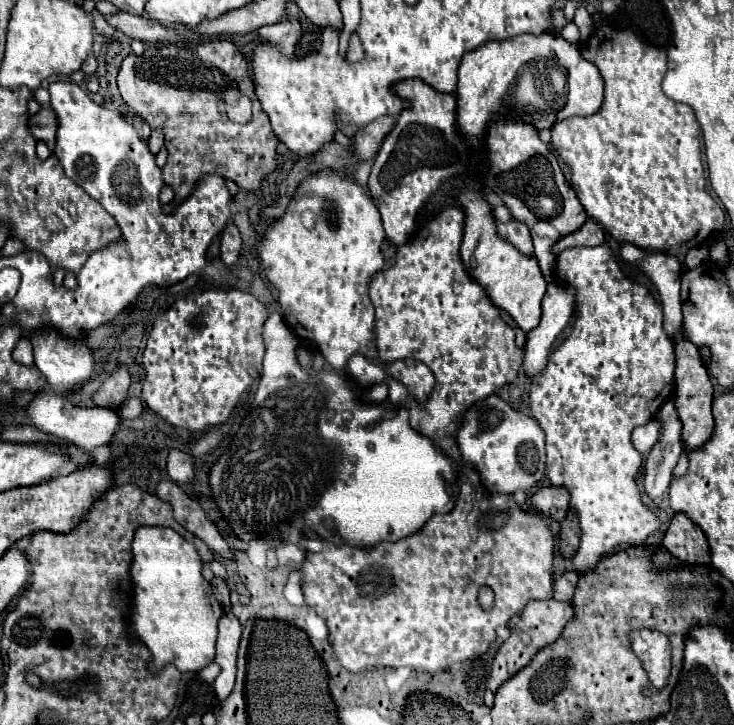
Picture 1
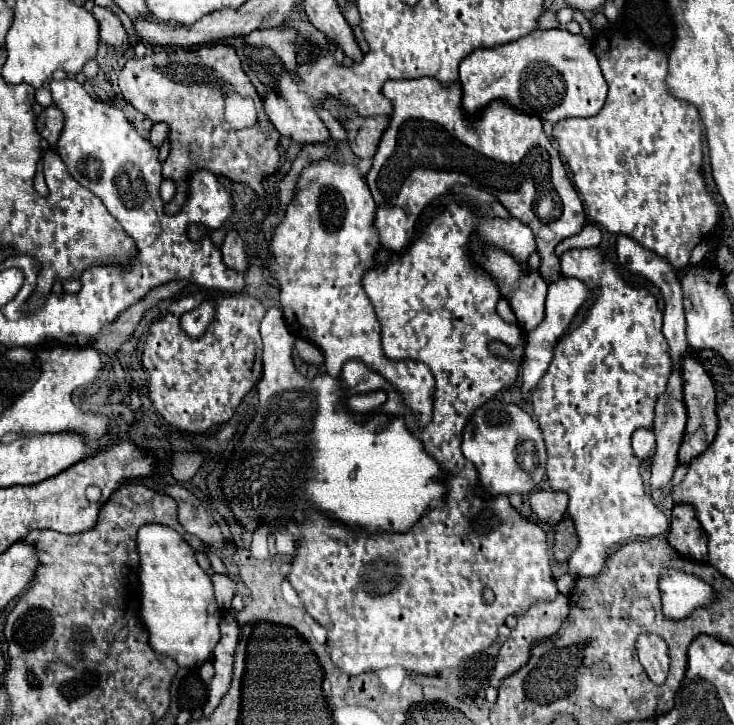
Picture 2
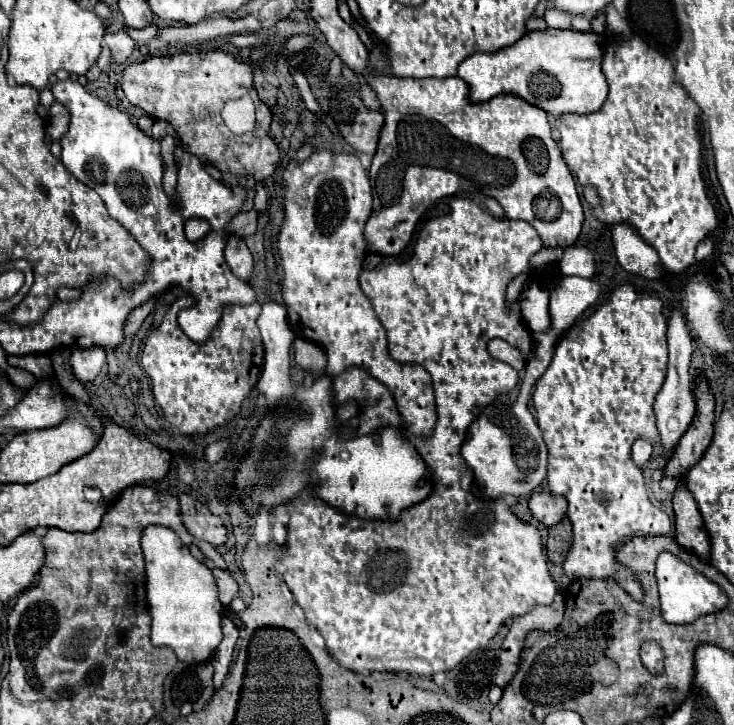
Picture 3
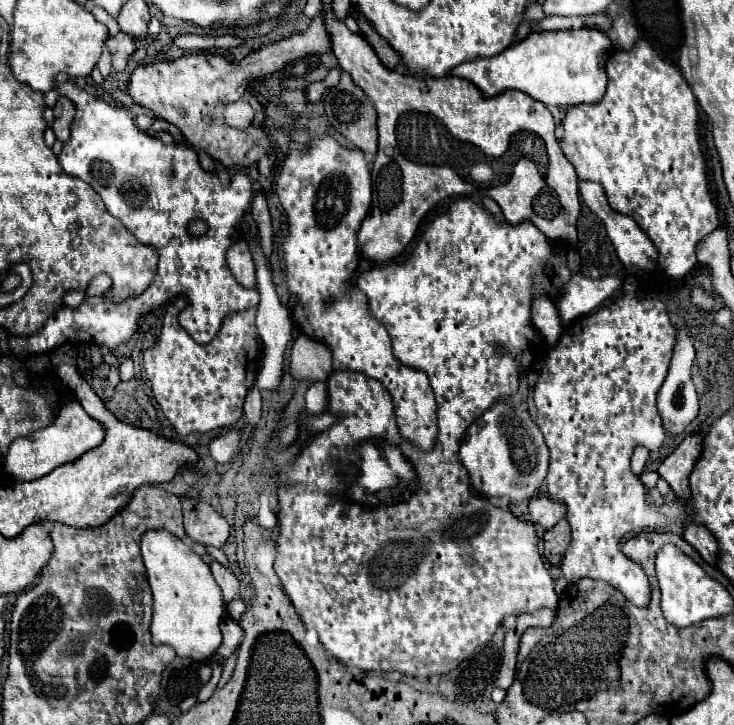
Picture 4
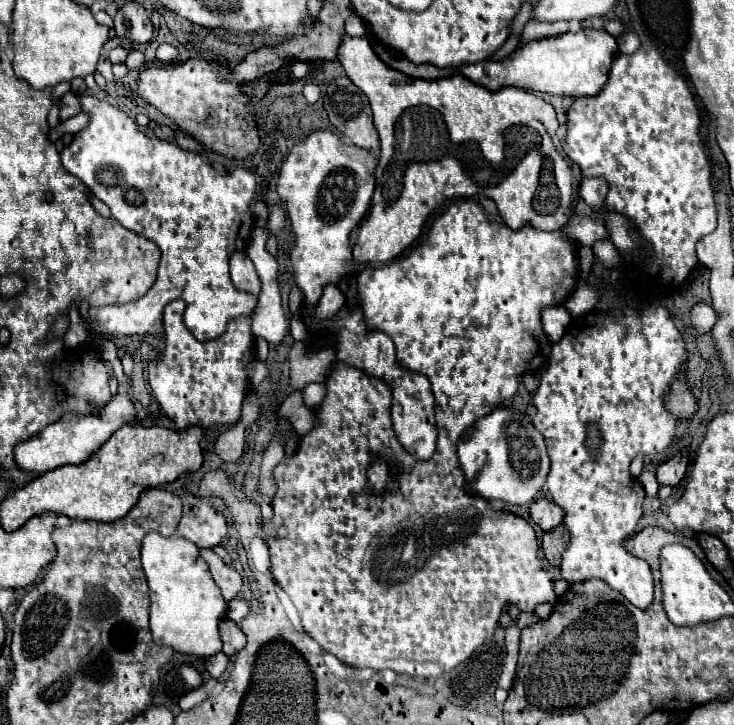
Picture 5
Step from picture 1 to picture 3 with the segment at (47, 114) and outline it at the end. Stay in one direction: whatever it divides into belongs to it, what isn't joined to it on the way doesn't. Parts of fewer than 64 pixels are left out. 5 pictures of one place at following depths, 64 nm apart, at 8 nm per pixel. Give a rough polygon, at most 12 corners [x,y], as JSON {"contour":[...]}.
{"contour":[[62,104],[48,110],[46,134],[58,142],[68,130],[68,110]]}

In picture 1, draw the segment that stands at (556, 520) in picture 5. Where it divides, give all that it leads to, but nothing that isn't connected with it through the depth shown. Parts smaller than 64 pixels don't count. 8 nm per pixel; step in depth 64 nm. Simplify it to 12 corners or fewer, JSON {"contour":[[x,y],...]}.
{"contour":[[540,488],[532,496],[534,508],[564,520],[570,504],[566,488]]}

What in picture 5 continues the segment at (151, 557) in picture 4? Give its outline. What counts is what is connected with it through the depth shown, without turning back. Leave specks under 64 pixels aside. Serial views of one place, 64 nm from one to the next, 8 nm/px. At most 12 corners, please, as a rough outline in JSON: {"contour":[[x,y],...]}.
{"contour":[[148,532],[154,642],[220,652],[226,600],[198,546]]}

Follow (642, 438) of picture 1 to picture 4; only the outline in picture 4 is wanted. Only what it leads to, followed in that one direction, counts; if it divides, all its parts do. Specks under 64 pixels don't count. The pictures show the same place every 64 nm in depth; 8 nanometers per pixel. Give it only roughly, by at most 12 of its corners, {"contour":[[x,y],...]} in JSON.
{"contour":[[636,446],[632,454],[632,470],[642,474],[650,450]]}

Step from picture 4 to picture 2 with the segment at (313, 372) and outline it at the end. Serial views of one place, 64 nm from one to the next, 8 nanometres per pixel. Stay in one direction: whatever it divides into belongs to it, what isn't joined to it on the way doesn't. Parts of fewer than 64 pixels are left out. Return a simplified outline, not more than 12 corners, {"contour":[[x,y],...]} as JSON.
{"contour":[[296,340],[300,358],[308,364],[324,362],[322,352],[308,340]]}

